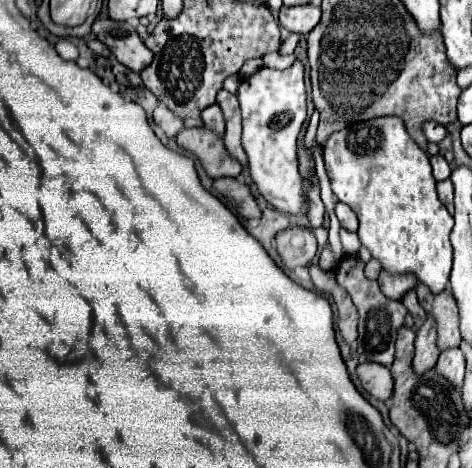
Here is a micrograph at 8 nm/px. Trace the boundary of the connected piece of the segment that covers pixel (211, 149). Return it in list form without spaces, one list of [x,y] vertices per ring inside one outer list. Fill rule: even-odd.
[[[183,128],[177,134],[177,144],[183,150],[193,152],[199,162],[203,164],[209,178],[223,178],[223,176],[239,176],[241,164],[231,158],[223,146],[223,140],[209,128]]]

